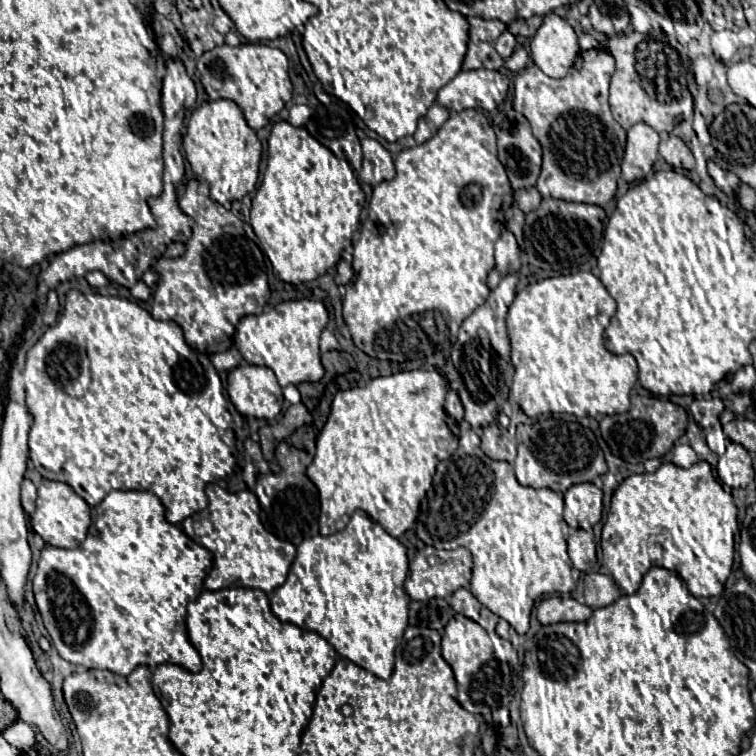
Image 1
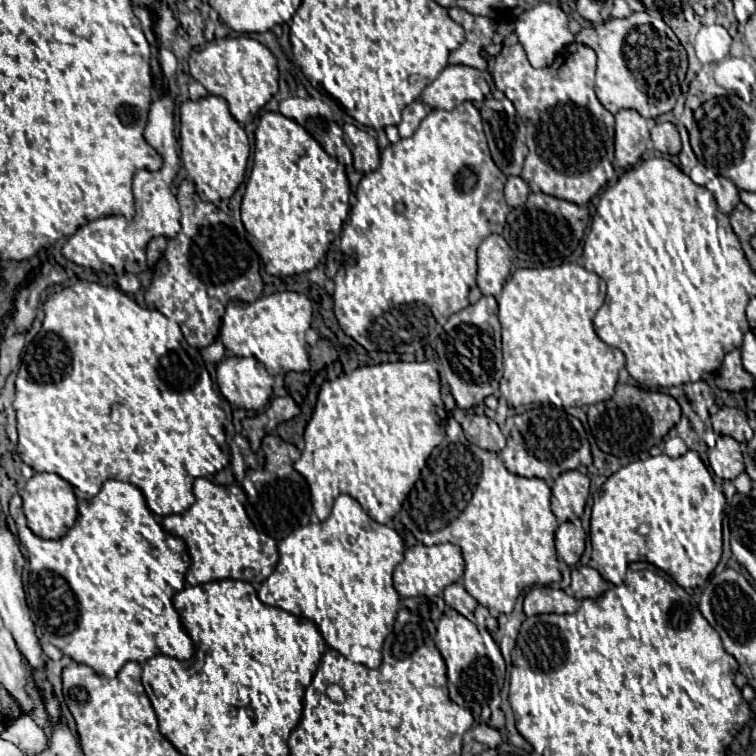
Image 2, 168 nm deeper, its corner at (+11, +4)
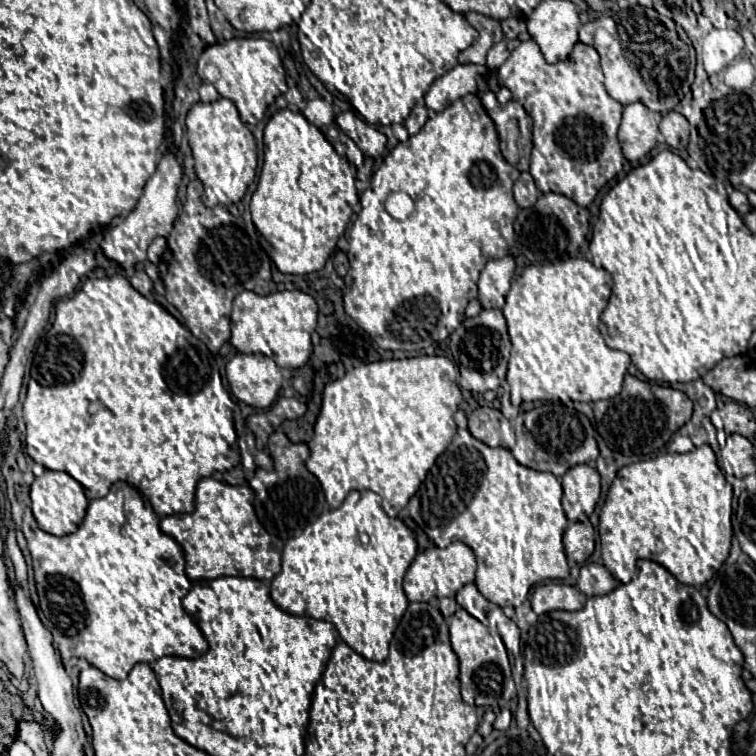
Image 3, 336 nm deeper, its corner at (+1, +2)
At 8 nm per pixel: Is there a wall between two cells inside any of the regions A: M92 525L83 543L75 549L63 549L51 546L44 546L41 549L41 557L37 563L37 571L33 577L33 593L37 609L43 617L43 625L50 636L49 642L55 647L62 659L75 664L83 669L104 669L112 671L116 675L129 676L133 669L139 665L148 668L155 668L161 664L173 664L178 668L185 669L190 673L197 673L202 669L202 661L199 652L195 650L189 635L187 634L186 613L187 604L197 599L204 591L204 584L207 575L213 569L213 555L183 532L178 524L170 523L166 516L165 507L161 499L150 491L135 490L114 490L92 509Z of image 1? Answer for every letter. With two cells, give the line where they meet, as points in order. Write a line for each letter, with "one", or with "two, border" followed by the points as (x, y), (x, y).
A: one

